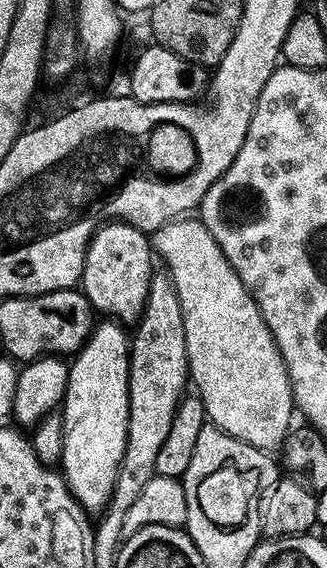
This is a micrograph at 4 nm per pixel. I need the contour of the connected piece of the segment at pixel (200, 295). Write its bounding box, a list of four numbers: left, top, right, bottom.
[153,219,292,451]

